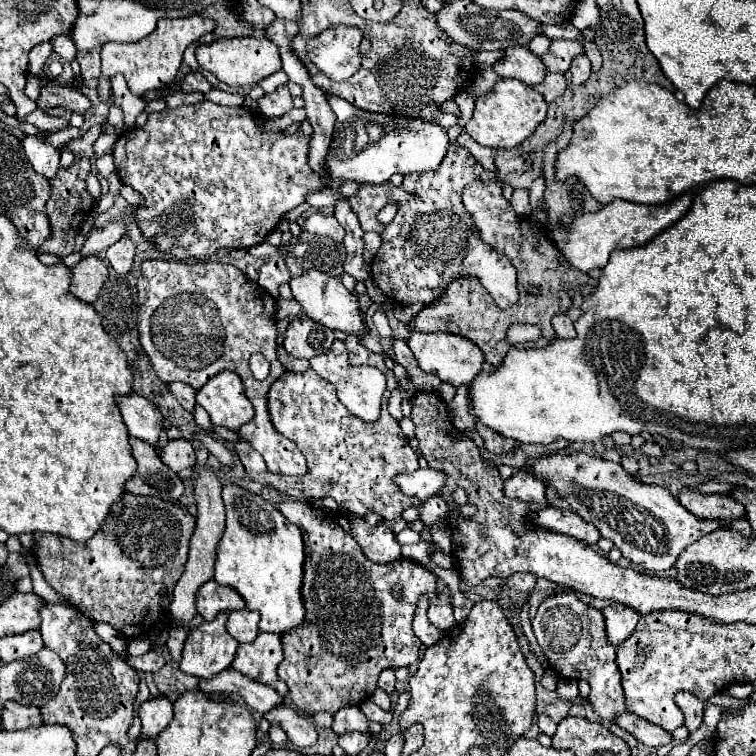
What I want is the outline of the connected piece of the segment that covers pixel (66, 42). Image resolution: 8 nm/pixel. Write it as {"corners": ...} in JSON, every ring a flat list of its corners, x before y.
{"corners":[[58,34,58,36,54,36,54,38,50,40,50,44,54,46,54,52,56,52,58,56,62,56,62,58,68,60,68,62,74,60,76,52,74,52,74,46,70,44,70,38,68,38,66,34]]}

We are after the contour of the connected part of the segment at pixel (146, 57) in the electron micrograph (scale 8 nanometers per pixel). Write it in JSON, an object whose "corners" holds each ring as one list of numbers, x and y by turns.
{"corners":[[186,16,186,18,162,18,158,20,158,26,152,34,138,42,110,42,104,44,100,54,102,54,102,74,98,78,98,98,110,106,108,114,108,124,116,128,124,128,124,116,122,110,115,106,111,100,110,78,114,74,124,74,128,80,128,86,132,92,148,92,148,90,160,90,166,88,170,80,176,78,184,50,196,42,200,36,208,34,214,30,214,20,212,18,202,18,202,16]]}

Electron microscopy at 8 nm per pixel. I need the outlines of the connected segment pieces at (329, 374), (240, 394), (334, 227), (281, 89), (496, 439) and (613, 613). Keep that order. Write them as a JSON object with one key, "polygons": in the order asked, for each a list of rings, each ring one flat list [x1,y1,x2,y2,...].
{"polygons":[[[334,340,332,348,324,354,318,354,310,360,310,366,318,372,318,376,326,378,328,382,334,384,334,388,338,390,338,398,340,402,358,418,366,420,366,422,374,422,380,414,380,400,384,394,384,386,386,386,386,378,380,370,374,370,372,366,350,366,348,364,348,356,346,356,346,346,342,340]],[[220,372,196,392,196,402,206,408,216,426,238,430,254,418,254,408,244,394,244,384,234,372]],[[320,212,308,216,306,222,304,222,304,228,308,232,314,232,314,234,330,236,334,242,342,242,344,234,346,234,346,230,338,224,338,220,334,216,326,216,326,214,320,214]],[[288,84,278,86,272,94,264,94,258,100,258,104,260,104,258,110,264,116,282,116,282,114,286,114,292,108,292,96,290,96,290,90,288,90]],[[480,420,476,422,476,432,484,438,484,446,486,450,490,450,492,454,504,454,504,452,510,452,514,448,514,440,508,440,508,438,502,438,498,436,498,432,486,428]],[[610,604,602,610,604,620,606,620,606,634,608,642,612,646,620,646,636,628,640,614,634,612,632,608,626,608,624,604]]]}

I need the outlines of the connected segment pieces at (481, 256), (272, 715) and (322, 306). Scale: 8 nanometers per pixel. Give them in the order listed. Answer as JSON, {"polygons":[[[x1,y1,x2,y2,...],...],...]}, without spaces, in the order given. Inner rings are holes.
{"polygons":[[[458,144,450,146,450,152,446,154,446,160,438,166,438,170,428,172,428,174,410,174,404,178,402,186,396,188,390,182,384,184,364,184,360,188,360,192,356,196,350,198,350,206,356,212,360,226,364,230,374,230,382,236,382,246,376,254,376,258,372,260,372,280,376,282,376,286,392,300,400,302,400,304,432,304,434,300,438,300,438,296,444,292,444,288,448,286,450,280,458,278,458,276,472,276,480,282,482,288,486,288,486,292,494,298,494,302,498,304,498,308,510,308,512,304,518,302,518,288,516,288,516,272,514,266,510,264,510,260,506,256,502,256,500,252,496,252,494,248,490,248,488,244,484,244,478,236,478,230,474,228,474,224,470,224,470,216,466,216,466,210,462,206,462,192,468,184,480,180,484,168,474,160,474,156,464,150],[388,202,398,202,398,214,394,216,394,220,390,224,380,224,378,222,378,212,388,204]],[[278,704,270,712,266,712,264,718,270,724,280,724,280,728,288,734,288,740,298,748,306,748,306,744,314,744,318,738,318,732,312,726,312,722,294,712,290,706]],[[310,268,306,274,292,278,290,288,292,288,294,300,302,306,306,316,310,316,312,320,316,320,332,330,342,330,346,334,354,334,358,338,362,338,366,334,366,316,360,310,358,296,354,296,354,292,346,290,336,276,328,276,322,270]]]}

